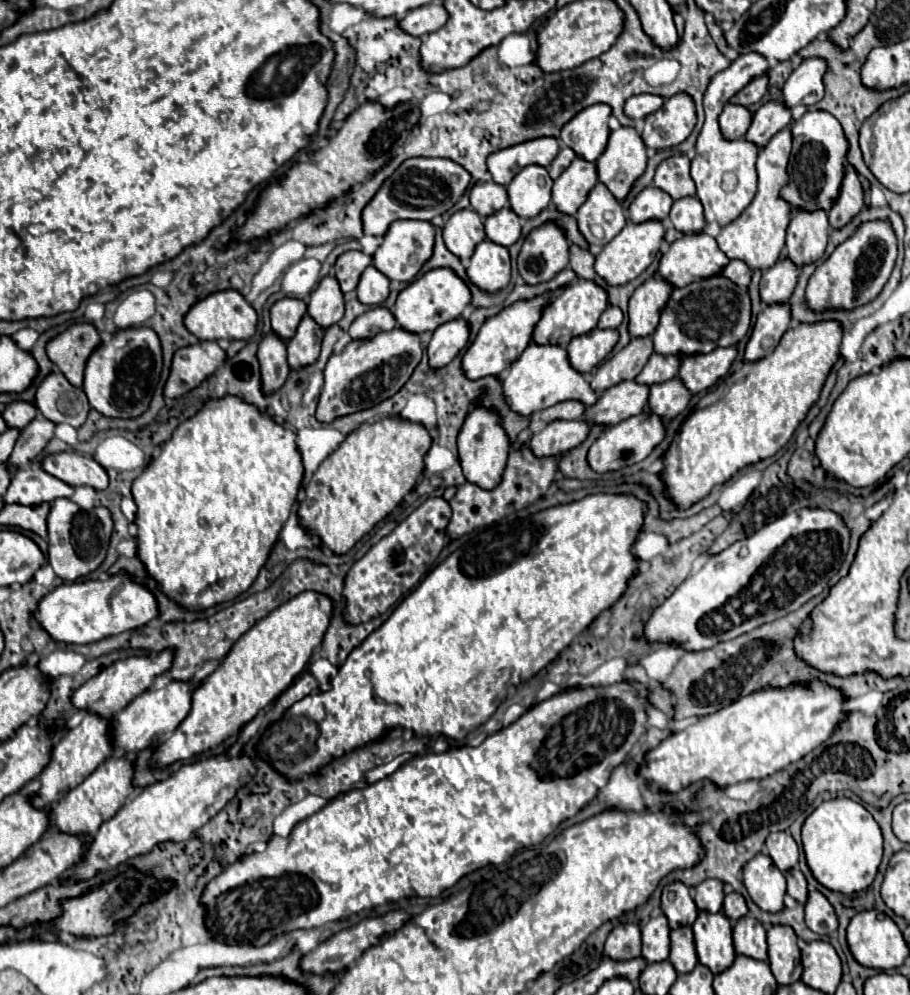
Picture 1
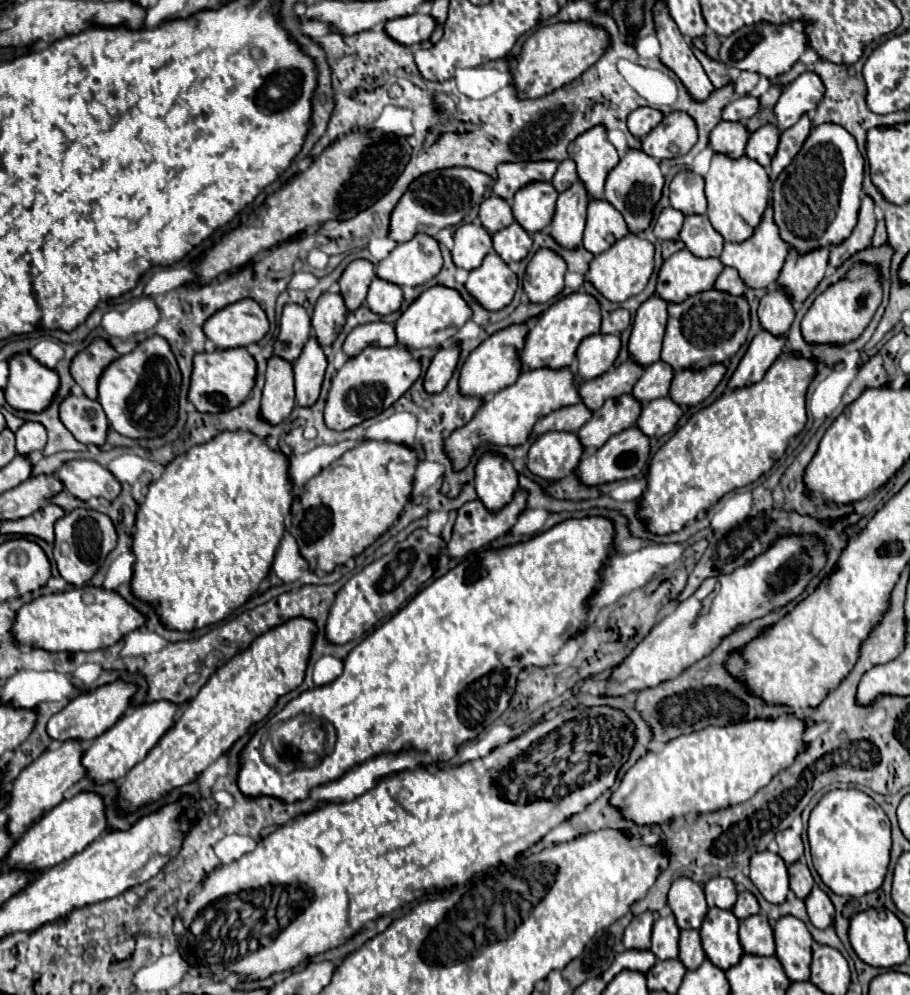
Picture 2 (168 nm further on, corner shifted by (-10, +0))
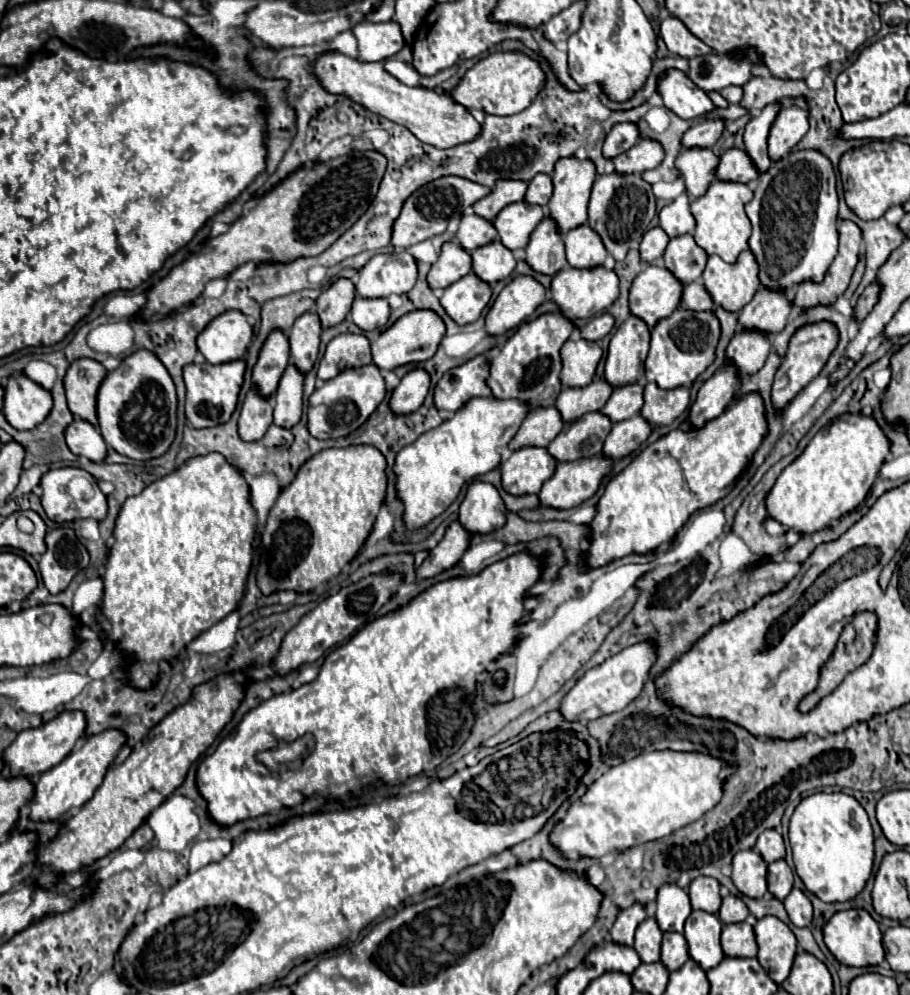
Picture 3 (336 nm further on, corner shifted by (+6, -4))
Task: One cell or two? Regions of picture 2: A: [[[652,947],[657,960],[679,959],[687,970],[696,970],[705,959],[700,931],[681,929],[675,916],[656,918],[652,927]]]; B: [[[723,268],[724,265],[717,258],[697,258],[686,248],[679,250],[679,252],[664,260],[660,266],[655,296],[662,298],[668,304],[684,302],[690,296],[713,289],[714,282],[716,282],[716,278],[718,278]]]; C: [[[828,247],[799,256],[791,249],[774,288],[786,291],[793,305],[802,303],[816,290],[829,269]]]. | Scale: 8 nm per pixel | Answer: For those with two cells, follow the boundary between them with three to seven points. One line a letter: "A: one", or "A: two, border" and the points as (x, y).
A: two, border (681, 929), (678, 935), (679, 958)
B: one
C: one

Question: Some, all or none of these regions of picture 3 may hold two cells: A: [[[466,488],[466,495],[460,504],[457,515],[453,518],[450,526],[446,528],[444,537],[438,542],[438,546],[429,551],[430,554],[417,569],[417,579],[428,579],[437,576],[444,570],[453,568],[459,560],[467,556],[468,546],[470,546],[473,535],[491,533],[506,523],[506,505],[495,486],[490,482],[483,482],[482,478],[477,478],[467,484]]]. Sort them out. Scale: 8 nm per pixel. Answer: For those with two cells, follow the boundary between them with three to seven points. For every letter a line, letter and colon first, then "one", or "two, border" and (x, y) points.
A: two, border (454, 517), (464, 526), (472, 535)

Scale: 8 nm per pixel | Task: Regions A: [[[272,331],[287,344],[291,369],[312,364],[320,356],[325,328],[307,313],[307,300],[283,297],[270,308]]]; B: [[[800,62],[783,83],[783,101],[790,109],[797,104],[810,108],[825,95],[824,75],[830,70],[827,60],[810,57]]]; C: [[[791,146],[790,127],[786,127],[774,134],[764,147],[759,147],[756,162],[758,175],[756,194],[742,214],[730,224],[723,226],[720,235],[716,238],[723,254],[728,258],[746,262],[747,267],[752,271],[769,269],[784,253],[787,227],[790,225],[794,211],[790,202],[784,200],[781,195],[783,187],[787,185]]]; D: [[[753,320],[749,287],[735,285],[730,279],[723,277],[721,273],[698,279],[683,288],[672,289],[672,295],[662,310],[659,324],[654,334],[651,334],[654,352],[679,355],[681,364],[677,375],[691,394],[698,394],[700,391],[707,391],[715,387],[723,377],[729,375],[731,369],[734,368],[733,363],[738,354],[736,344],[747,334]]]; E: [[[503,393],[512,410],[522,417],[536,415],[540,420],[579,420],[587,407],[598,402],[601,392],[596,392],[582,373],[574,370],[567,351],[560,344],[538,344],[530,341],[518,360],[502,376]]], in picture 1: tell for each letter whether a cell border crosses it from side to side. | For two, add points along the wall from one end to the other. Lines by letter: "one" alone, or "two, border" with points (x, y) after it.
A: two, border (306, 312), (297, 325), (293, 336), (285, 341)
B: one
C: one
D: two, border (735, 345), (719, 346), (709, 352), (680, 356)
E: two, border (586, 407), (578, 399), (566, 399), (557, 401), (535, 414)

